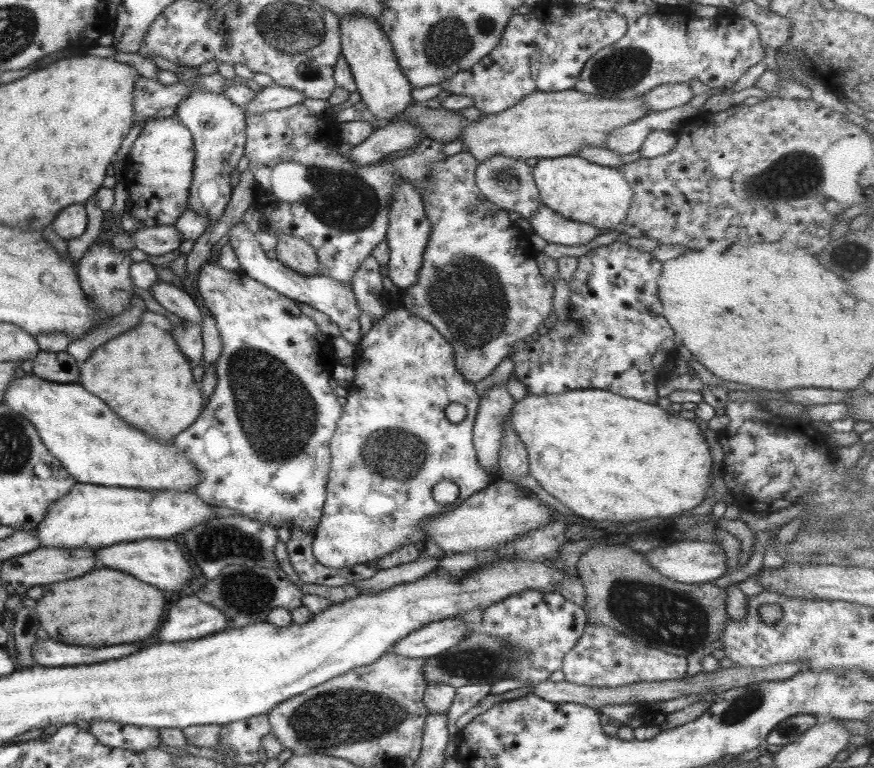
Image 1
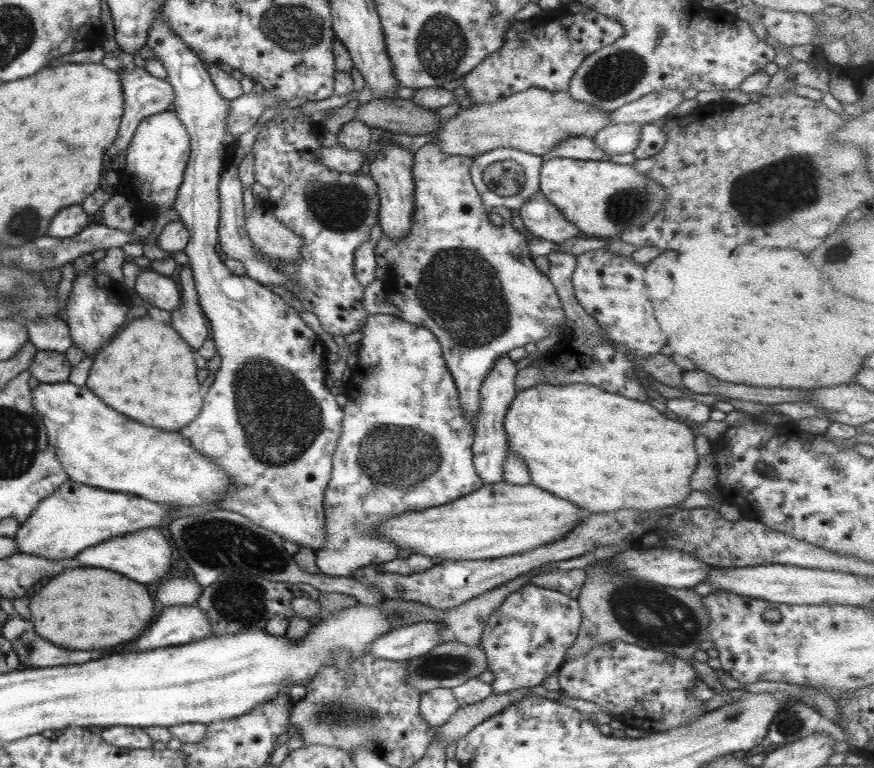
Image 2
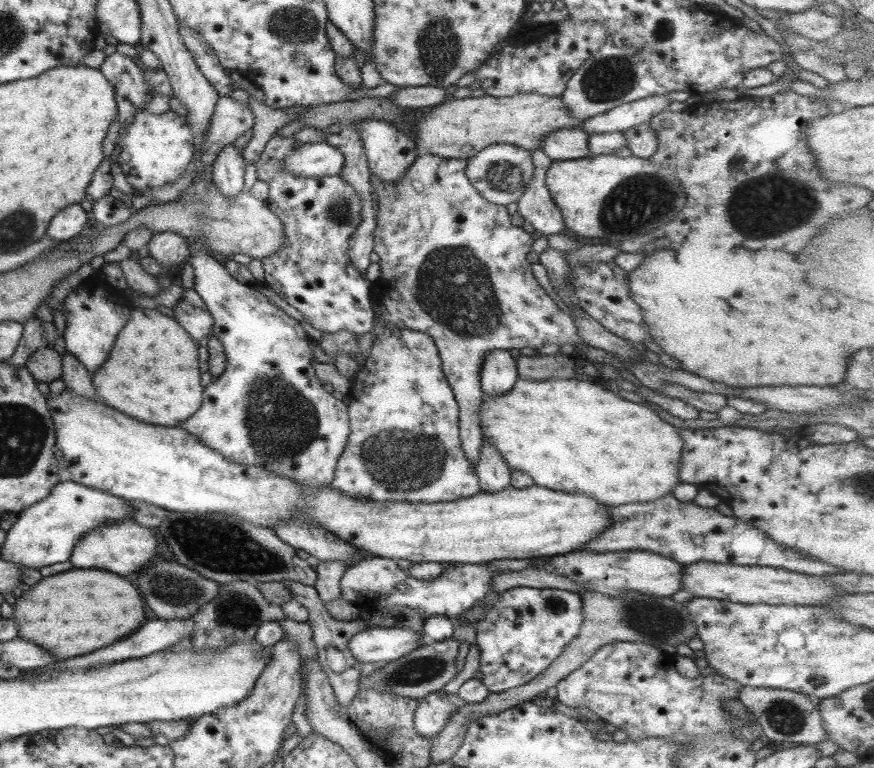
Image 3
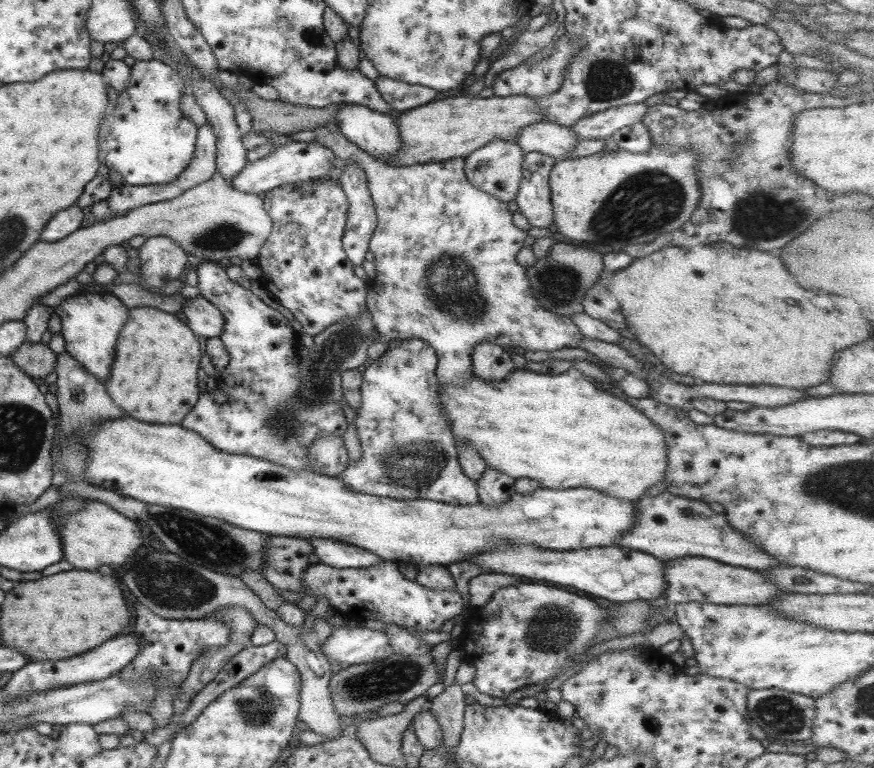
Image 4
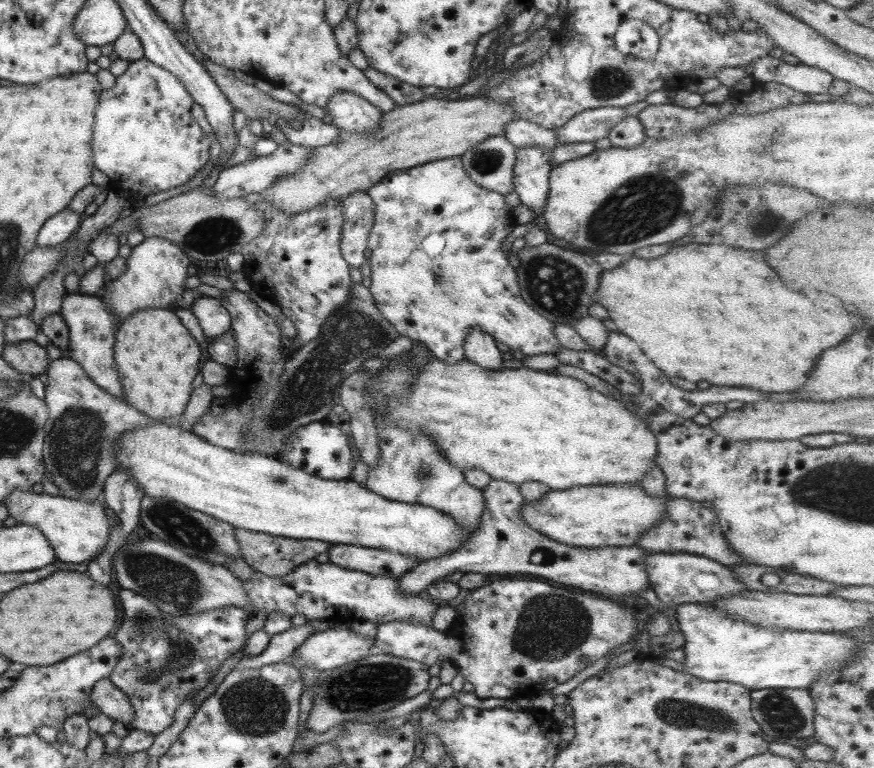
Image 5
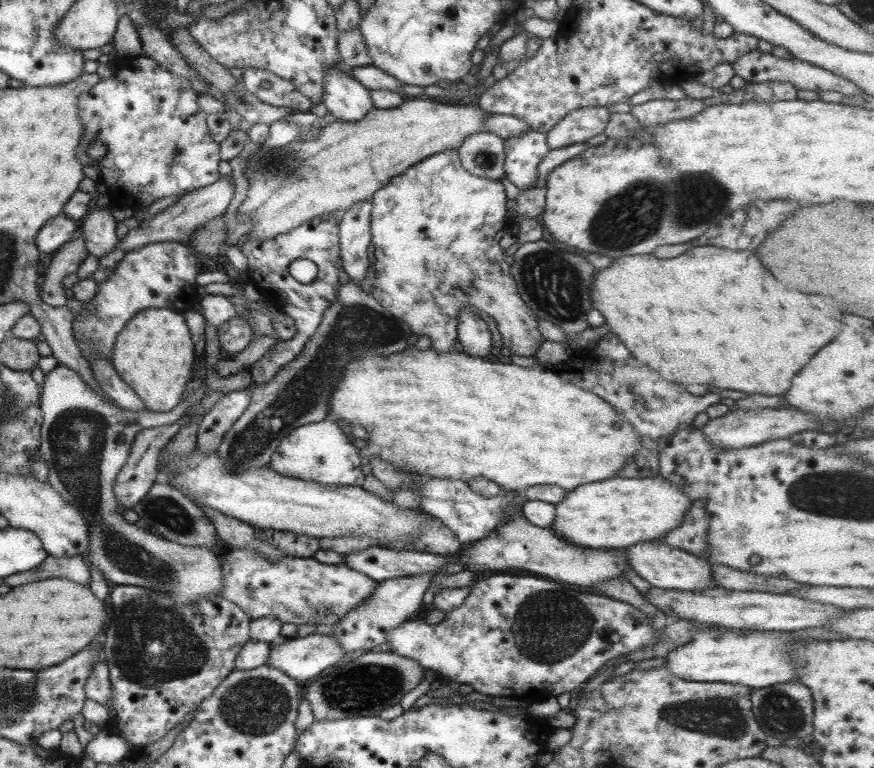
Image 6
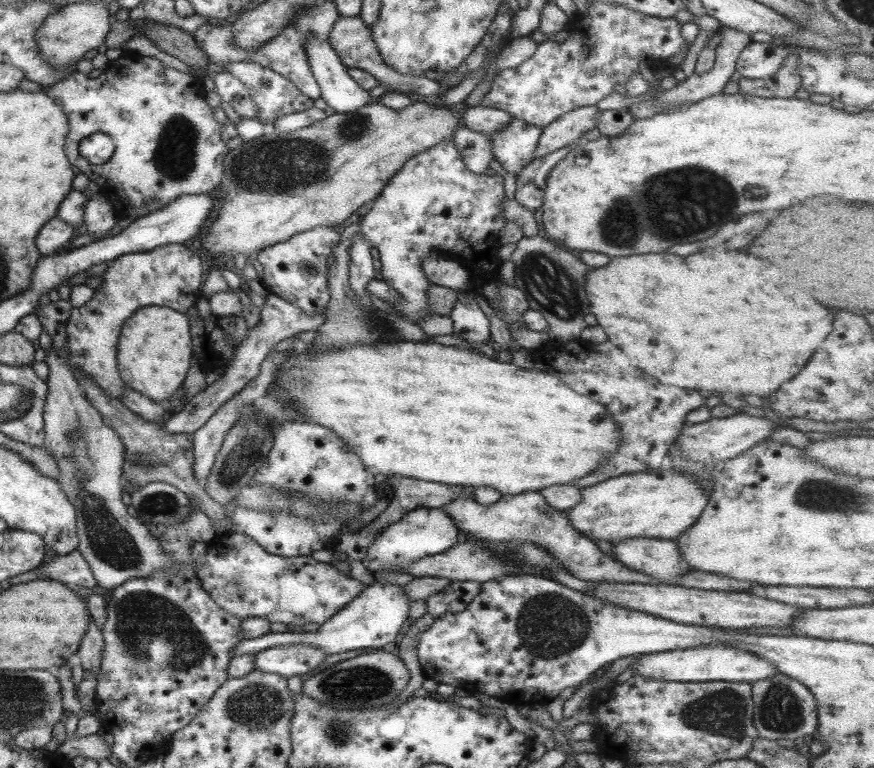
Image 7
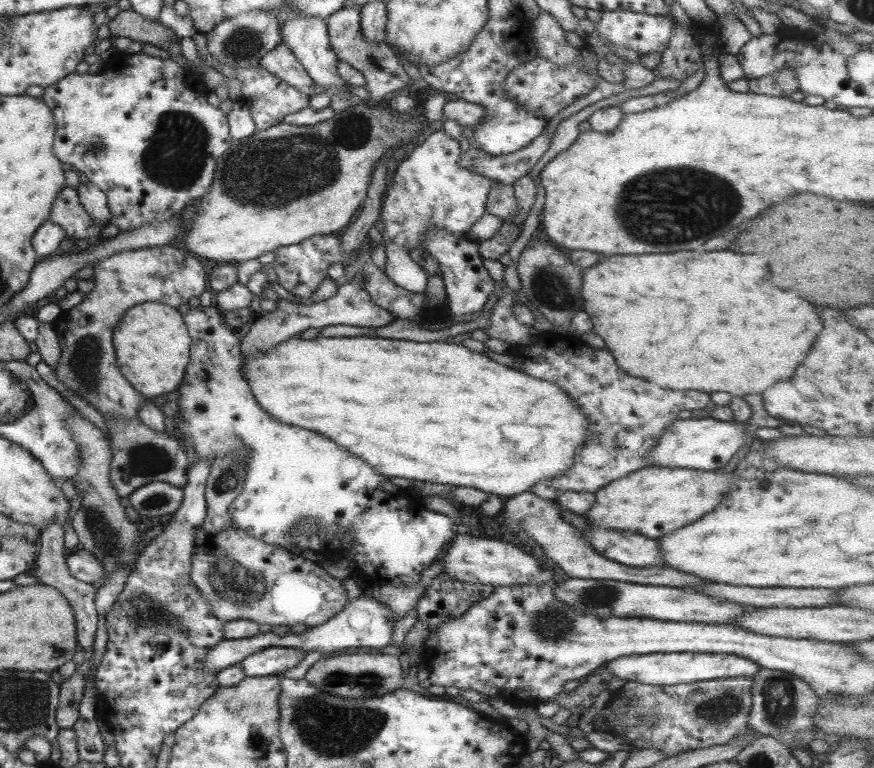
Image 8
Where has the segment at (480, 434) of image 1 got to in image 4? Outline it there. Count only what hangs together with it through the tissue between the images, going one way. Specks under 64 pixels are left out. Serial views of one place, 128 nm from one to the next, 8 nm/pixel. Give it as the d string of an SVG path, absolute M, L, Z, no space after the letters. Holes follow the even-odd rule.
M481 341L475 344L470 354L472 374L485 382L504 380L513 371L510 355L496 344ZM487 466L476 482L479 502L487 508L497 508L516 494L514 479Z

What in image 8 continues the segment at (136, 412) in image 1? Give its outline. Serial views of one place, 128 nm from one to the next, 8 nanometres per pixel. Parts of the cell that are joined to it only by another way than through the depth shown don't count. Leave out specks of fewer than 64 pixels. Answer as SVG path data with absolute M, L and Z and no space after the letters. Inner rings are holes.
M147 302L129 308L112 330L112 345L119 372L144 397L171 392L183 378L190 342L181 320L181 316L170 306Z

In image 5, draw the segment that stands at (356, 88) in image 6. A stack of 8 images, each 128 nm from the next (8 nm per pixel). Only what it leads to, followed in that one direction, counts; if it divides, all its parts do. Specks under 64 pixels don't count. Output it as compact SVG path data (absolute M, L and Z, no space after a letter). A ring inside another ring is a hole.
M349 91L334 92L323 107L330 116L330 124L354 133L374 131L382 115L378 108Z

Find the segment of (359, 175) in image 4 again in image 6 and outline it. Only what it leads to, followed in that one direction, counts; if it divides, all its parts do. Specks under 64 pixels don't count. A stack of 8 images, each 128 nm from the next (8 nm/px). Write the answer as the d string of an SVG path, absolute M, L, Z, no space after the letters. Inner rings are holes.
M369 200L356 202L349 210L340 214L338 221L341 266L352 286L359 286L359 282L366 279L371 207Z

